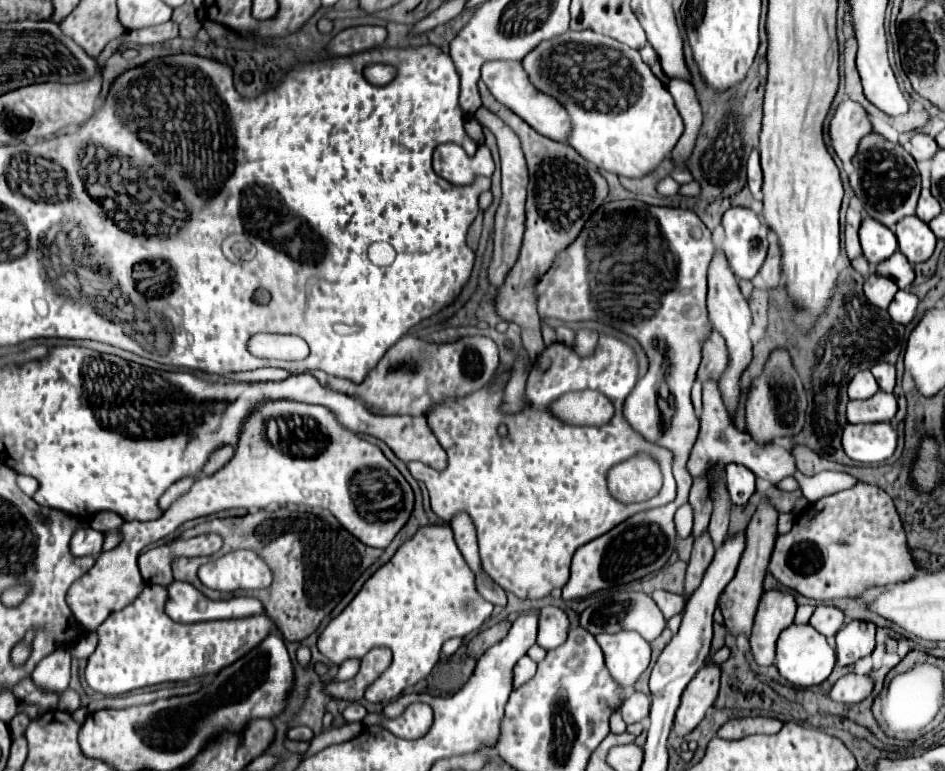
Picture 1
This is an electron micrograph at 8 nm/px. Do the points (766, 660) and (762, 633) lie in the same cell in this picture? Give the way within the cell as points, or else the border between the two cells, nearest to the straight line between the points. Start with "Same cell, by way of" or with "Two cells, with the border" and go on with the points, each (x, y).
Same cell, by way of (770, 647)

